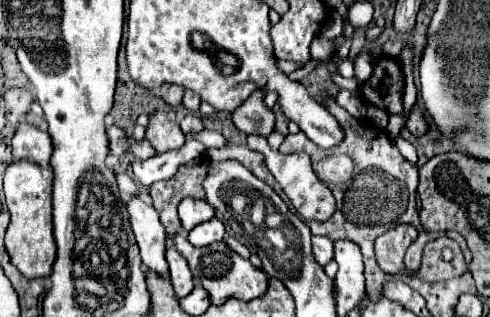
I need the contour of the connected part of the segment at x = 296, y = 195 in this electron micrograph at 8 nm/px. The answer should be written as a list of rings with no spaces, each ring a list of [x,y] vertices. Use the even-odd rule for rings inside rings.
[[[247,135],[247,145],[253,151],[259,151],[265,155],[265,163],[271,169],[273,177],[277,179],[277,183],[283,187],[283,191],[287,193],[287,197],[291,199],[293,207],[297,209],[297,213],[305,219],[315,219],[315,221],[325,221],[333,215],[335,211],[335,197],[331,195],[331,191],[327,189],[327,185],[323,181],[317,179],[317,175],[311,169],[311,159],[307,153],[291,153],[285,155],[281,151],[273,151],[269,147],[269,141],[265,135]]]

